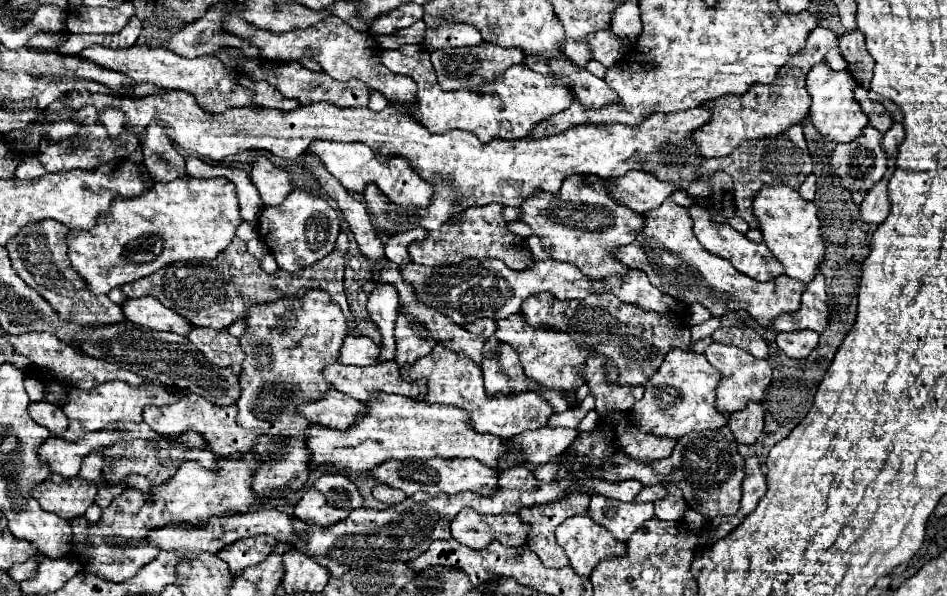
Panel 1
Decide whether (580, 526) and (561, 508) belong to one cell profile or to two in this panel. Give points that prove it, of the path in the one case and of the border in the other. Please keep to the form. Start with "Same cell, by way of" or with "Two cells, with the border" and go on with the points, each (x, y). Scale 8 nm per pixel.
Two cells, with the border (569, 566), (568, 553), (557, 542), (555, 536), (557, 528), (566, 519), (587, 513)

